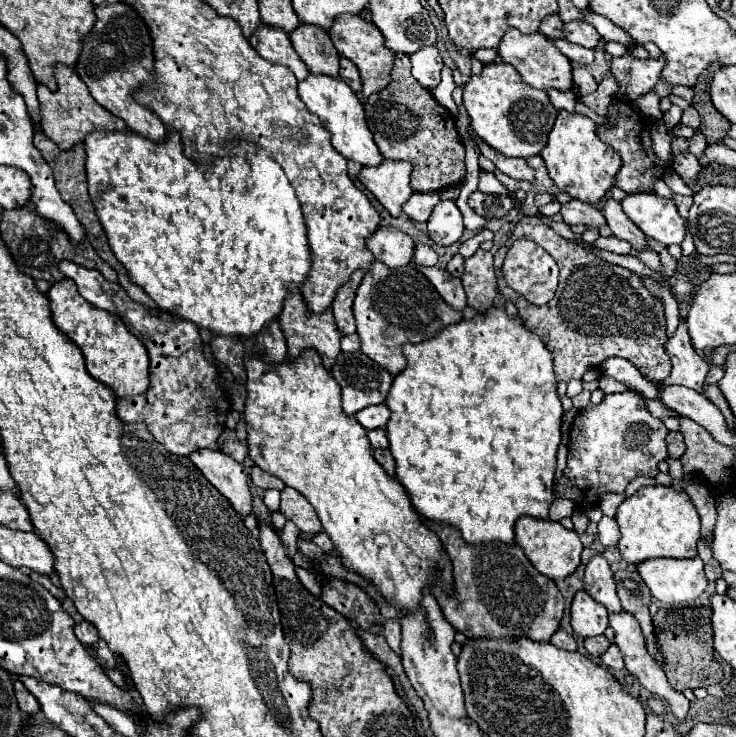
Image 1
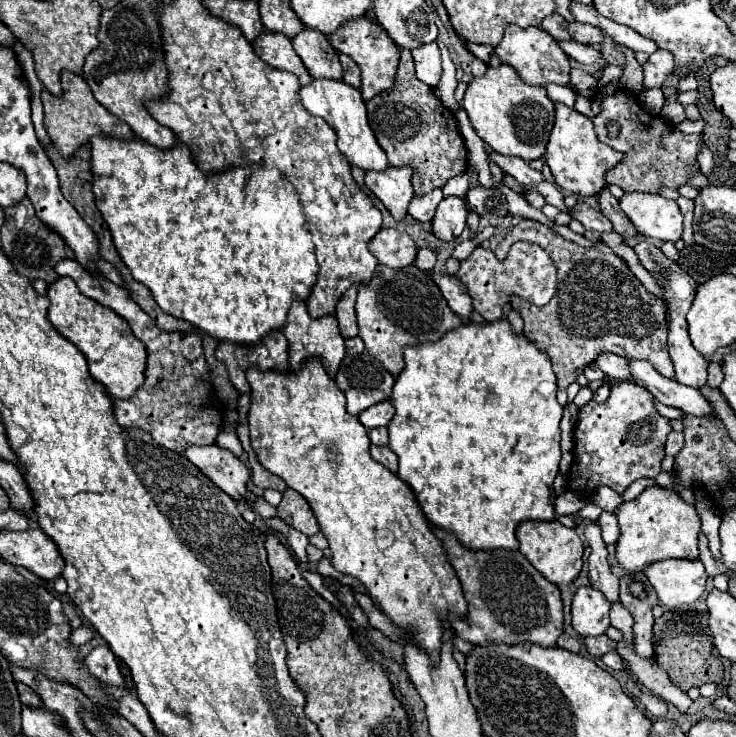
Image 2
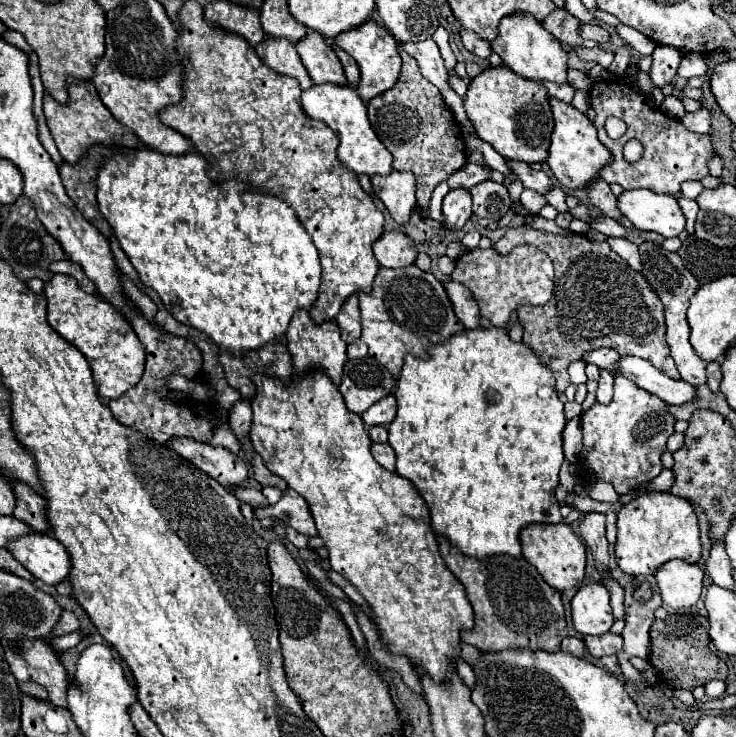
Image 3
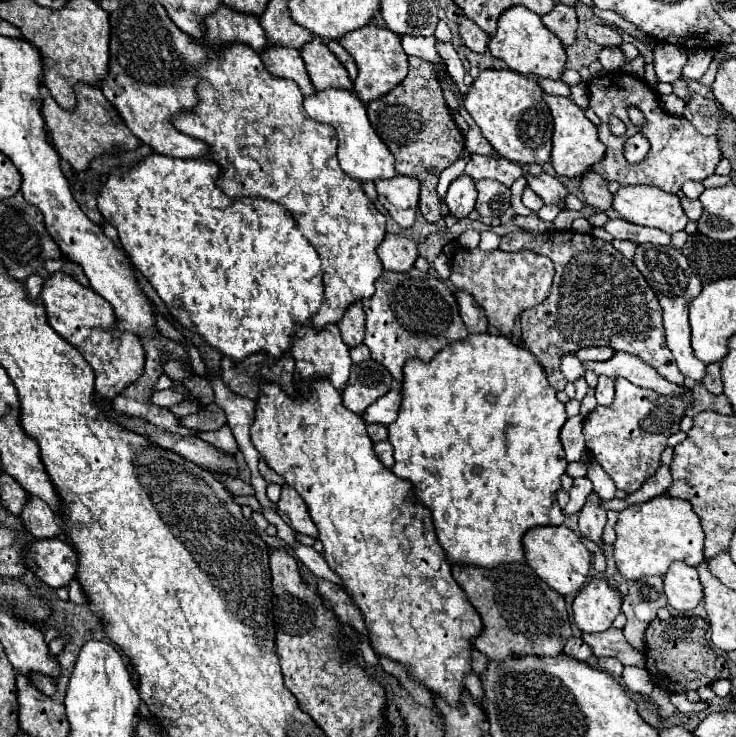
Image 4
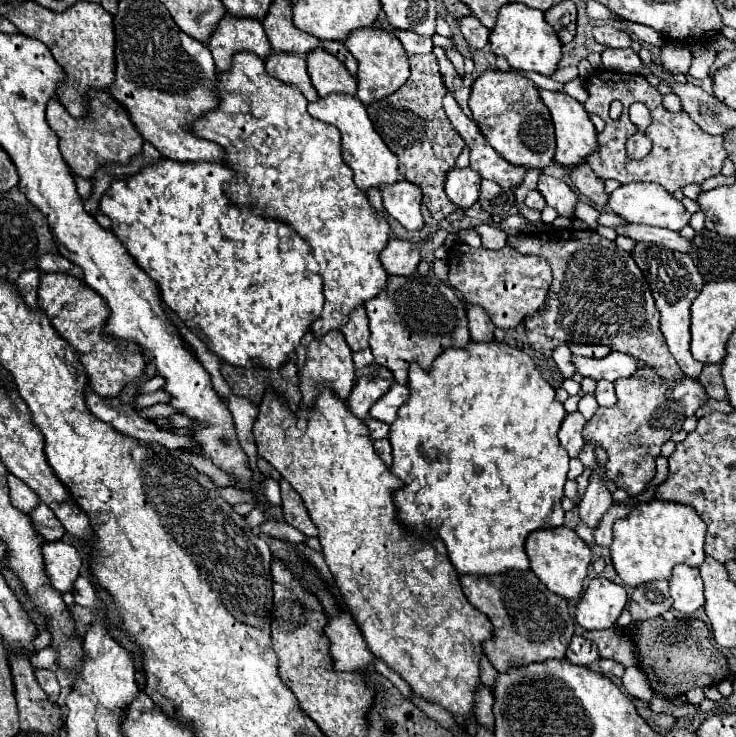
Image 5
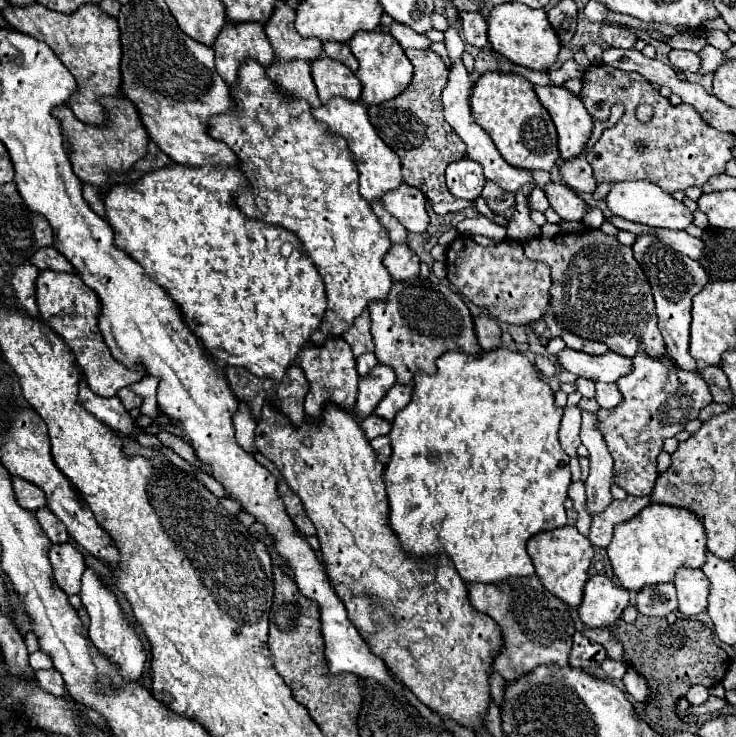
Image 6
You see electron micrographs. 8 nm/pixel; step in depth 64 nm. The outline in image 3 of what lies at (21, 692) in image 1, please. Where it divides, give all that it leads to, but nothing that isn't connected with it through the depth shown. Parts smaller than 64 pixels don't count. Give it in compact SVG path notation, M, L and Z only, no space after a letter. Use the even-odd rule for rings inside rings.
M22 682L22 684L20 684L20 690L22 690L24 694L30 694L30 696L36 696L36 698L42 698L42 700L48 700L48 692L44 692L44 688L40 688L40 684Z

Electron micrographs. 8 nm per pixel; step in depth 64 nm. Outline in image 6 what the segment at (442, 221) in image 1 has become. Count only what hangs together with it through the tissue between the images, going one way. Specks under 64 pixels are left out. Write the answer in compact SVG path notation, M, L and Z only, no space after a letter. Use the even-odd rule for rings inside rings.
M462 158L456 160L452 164L448 164L446 170L446 182L450 192L456 198L464 198L464 200L476 200L484 188L484 174L480 164L476 164L474 160Z

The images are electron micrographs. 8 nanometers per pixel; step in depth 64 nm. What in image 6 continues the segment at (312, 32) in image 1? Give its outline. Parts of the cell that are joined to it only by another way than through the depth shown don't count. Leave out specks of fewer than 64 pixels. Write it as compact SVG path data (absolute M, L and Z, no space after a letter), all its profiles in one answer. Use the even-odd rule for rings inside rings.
M328 56L310 62L310 66L322 104L326 104L332 98L346 98L350 102L360 102L362 82L348 66L330 60Z

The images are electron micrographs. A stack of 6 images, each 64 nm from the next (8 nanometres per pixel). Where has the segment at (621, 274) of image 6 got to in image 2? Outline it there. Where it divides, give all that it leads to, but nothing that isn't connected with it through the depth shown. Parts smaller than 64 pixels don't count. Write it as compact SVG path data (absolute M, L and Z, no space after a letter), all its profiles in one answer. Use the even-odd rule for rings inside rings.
M522 220L512 226L494 254L504 260L510 246L520 240L544 246L558 268L556 294L546 306L538 308L520 298L512 298L512 308L524 320L524 336L550 356L560 390L566 390L576 380L574 370L582 370L602 352L614 352L628 360L644 358L662 376L674 376L666 348L666 304L642 286L620 256L604 242L582 248L536 220Z

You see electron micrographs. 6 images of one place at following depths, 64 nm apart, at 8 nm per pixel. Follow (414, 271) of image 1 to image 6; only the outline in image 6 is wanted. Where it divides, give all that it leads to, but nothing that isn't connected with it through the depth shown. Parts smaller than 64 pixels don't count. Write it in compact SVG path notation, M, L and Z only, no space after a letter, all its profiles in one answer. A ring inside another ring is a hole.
M434 274L428 280L394 282L386 302L372 302L368 310L376 344L374 354L380 364L394 368L400 384L412 384L416 372L434 374L436 358L444 352L484 352L476 340L474 320L462 296L454 292L446 280L440 280Z

